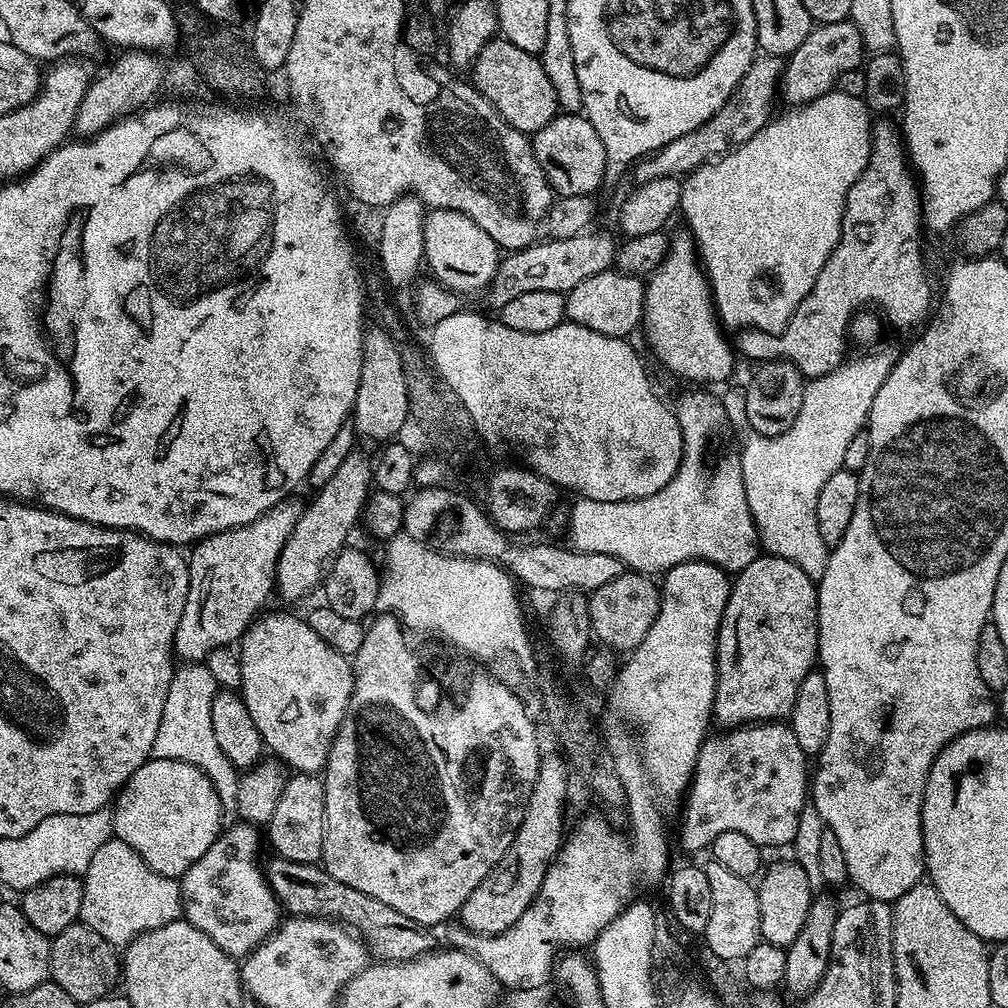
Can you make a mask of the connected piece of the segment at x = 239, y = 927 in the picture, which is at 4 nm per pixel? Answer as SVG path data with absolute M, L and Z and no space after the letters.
M237 822L231 826L225 827L220 833L220 837L210 846L210 850L206 850L206 854L202 854L202 858L198 858L198 862L194 862L194 866L190 866L190 870L186 870L184 876L179 877L180 893L182 894L182 902L184 903L183 919L193 924L198 930L202 930L202 934L206 934L206 938L210 938L210 942L214 942L214 946L218 946L227 955L233 958L245 958L251 955L253 951L265 939L276 931L282 920L282 909L276 900L276 895L270 890L270 886L264 881L264 869L262 867L262 855L260 856L260 840L262 844L262 836L260 836L255 827L251 824Z

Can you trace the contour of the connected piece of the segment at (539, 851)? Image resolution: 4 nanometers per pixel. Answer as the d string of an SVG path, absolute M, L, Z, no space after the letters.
M545 755L541 759L534 790L530 794L528 805L524 807L524 817L520 827L516 829L516 837L510 850L506 850L506 854L502 854L500 861L492 867L490 874L486 874L486 878L482 878L482 882L474 890L474 894L470 894L470 898L466 898L466 902L459 910L459 923L469 932L475 932L478 936L493 936L502 930L510 930L510 926L514 926L514 922L518 922L518 918L522 918L522 914L526 914L526 910L536 899L536 895L540 893L544 876L548 873L548 865L555 860L556 853L560 851L566 840L564 803L568 800L568 778L570 778L568 761L563 755Z

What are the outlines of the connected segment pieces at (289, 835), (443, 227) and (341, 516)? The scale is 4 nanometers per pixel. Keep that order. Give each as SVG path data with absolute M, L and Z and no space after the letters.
M316 774L289 775L282 790L282 799L274 809L274 818L266 825L266 840L272 843L272 852L283 860L299 864L315 864L322 857L324 845L324 815L326 794L324 782Z
M445 208L431 209L424 217L424 264L433 272L435 283L443 284L450 291L457 294L464 292L483 293L492 279L496 276L496 269L500 266L502 259L502 249L496 245L494 238L474 222L466 214L458 210L446 210Z
M354 450L338 471L331 476L326 486L315 489L313 498L309 504L303 505L298 522L286 538L286 546L282 546L282 554L276 563L276 587L284 600L300 600L312 587L321 583L326 572L326 565L349 543L348 535L355 530L356 524L361 523L364 503L368 501L372 483L373 461L368 460Z

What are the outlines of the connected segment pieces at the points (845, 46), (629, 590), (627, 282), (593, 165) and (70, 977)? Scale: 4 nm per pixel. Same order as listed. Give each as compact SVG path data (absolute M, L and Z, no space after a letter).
M850 19L829 24L816 24L806 38L806 42L802 42L802 46L798 46L798 50L794 50L791 56L787 57L778 89L779 95L788 103L788 106L808 104L814 98L833 91L838 78L842 78L846 70L860 68L865 60L866 49L862 36L858 26Z
M626 570L614 582L606 582L606 586L598 586L587 597L588 623L593 637L601 640L605 649L613 653L631 654L635 648L650 634L650 626L658 618L660 609L660 589L657 581L643 572Z
M609 270L578 282L564 297L564 314L571 323L584 326L598 334L628 338L641 327L644 319L645 281L625 272Z
M557 114L553 120L546 122L542 130L531 133L534 158L538 158L538 166L542 166L544 176L552 187L553 193L560 196L592 196L595 188L604 183L604 172L609 168L608 149L602 146L602 138L598 138L598 130L590 126L588 117L583 114Z
M83 922L66 926L58 935L51 937L50 943L50 973L51 983L56 984L70 998L74 998L77 1005L87 1006L98 998L109 995L112 988L117 987L122 976L122 960L117 949L102 934L94 934Z

